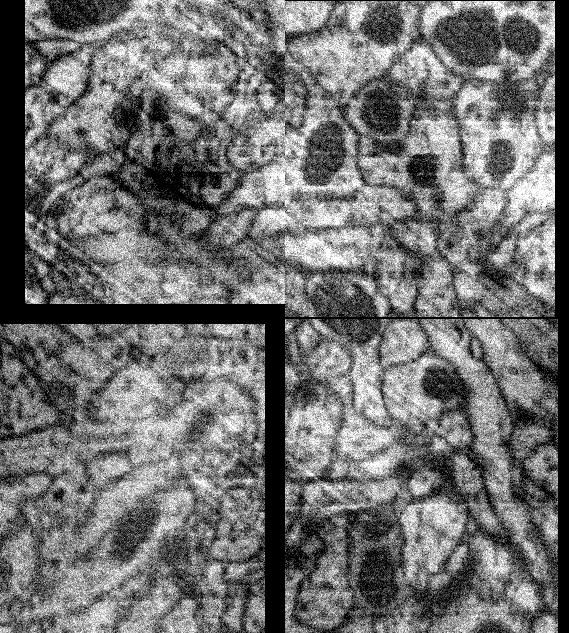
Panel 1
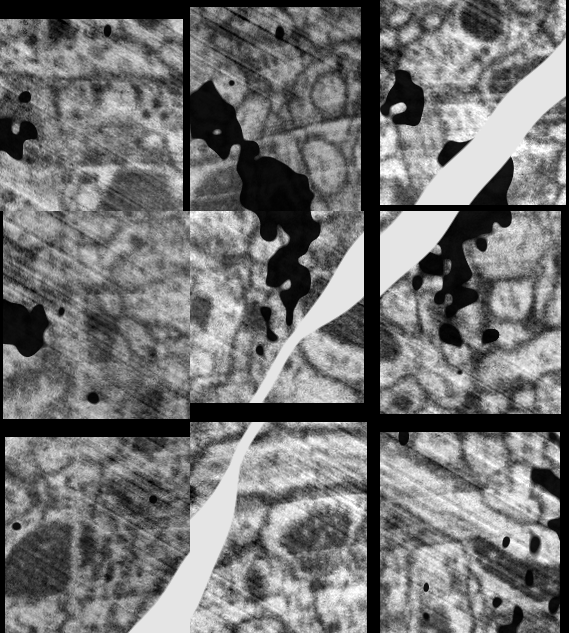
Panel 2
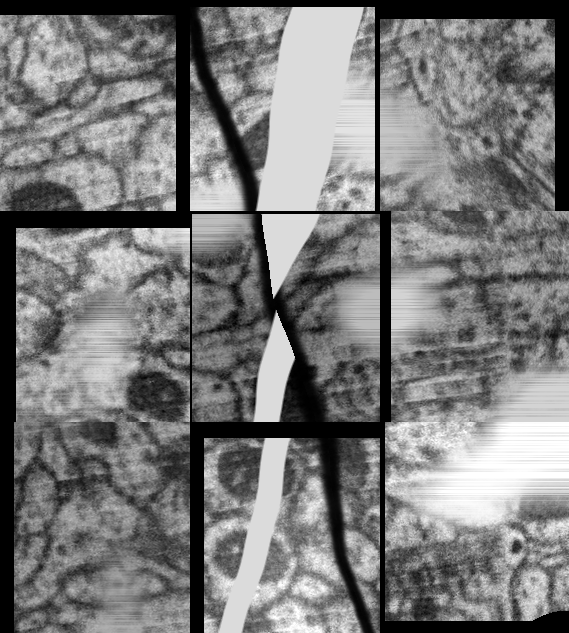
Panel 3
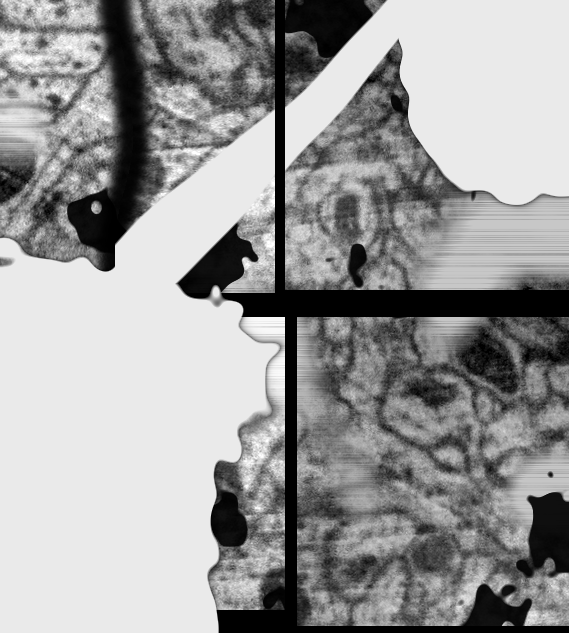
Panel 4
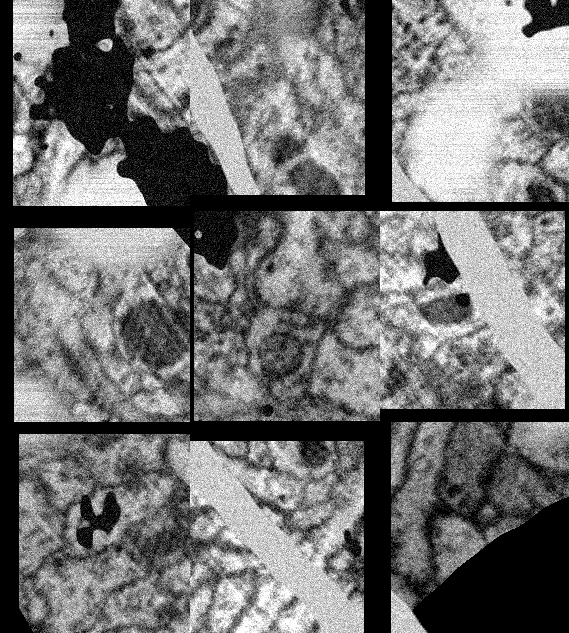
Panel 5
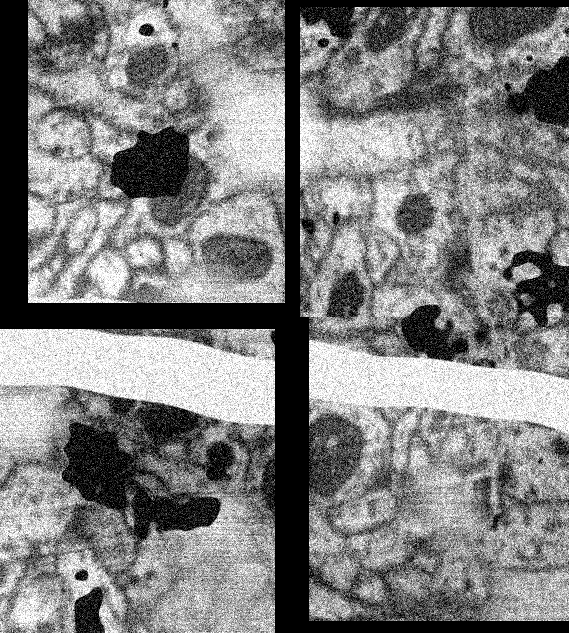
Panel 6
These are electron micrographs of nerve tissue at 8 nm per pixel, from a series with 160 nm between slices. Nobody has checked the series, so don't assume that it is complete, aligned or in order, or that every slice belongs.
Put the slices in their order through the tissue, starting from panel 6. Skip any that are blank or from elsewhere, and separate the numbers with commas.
6, 2, 4, 5, 1, 3

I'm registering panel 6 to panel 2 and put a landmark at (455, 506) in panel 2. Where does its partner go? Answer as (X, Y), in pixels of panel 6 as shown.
(127, 115)

